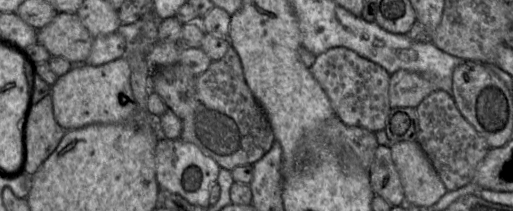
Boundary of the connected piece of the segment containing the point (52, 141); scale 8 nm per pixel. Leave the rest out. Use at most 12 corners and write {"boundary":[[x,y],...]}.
{"boundary":[[52,96],[34,104],[27,122],[29,175],[54,152],[65,130]]}

